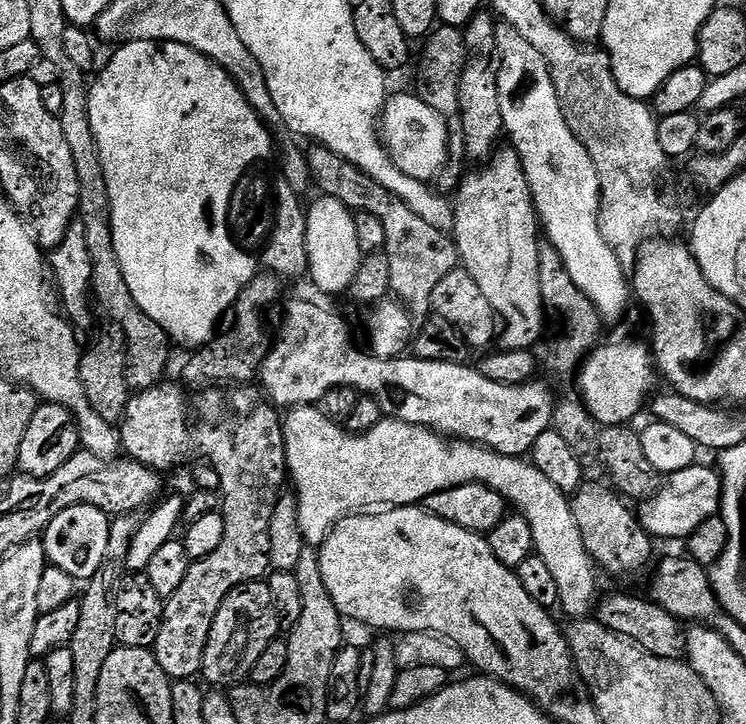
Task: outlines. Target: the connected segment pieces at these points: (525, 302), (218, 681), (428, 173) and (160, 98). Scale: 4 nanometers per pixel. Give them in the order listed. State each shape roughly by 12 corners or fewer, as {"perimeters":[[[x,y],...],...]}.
{"perimeters":[[[515,147],[454,197],[459,263],[535,349],[545,307],[538,217]],[[267,579],[222,598],[202,658],[220,690],[245,683],[281,632]],[[415,93],[385,100],[379,129],[406,176],[449,161],[445,120]],[[129,40],[88,93],[114,250],[171,343],[257,266],[224,204],[274,136],[190,46]]]}

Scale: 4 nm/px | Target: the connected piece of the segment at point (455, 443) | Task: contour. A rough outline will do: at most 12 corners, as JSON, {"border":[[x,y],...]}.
{"border":[[311,404],[282,427],[305,545],[345,516],[485,484],[530,522],[559,607],[594,572],[569,497],[527,459]]}

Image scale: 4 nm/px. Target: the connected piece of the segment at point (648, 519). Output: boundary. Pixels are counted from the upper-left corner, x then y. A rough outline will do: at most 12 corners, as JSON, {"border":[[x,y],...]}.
{"border":[[671,473],[638,519],[657,541],[684,542],[719,513],[721,473]]}

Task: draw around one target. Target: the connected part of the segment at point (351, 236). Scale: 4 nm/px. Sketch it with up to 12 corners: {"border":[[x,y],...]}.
{"border":[[338,198],[307,205],[307,275],[347,293],[362,253]]}

